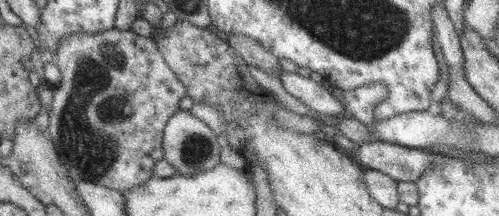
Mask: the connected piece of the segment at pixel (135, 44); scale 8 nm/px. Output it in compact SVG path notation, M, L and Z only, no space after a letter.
M115 27L99 32L72 32L64 36L56 51L55 64L59 66L63 80L57 84L54 92L52 108L50 109L49 127L45 130L49 138L54 142L56 151L63 165L67 167L70 177L76 180L90 180L95 184L102 184L113 190L124 191L136 187L153 176L153 171L158 160L164 158L162 147L163 131L167 121L179 111L179 101L186 96L185 85L174 75L174 72L165 63L157 48L157 43L152 37L138 35L133 30L121 31Z

